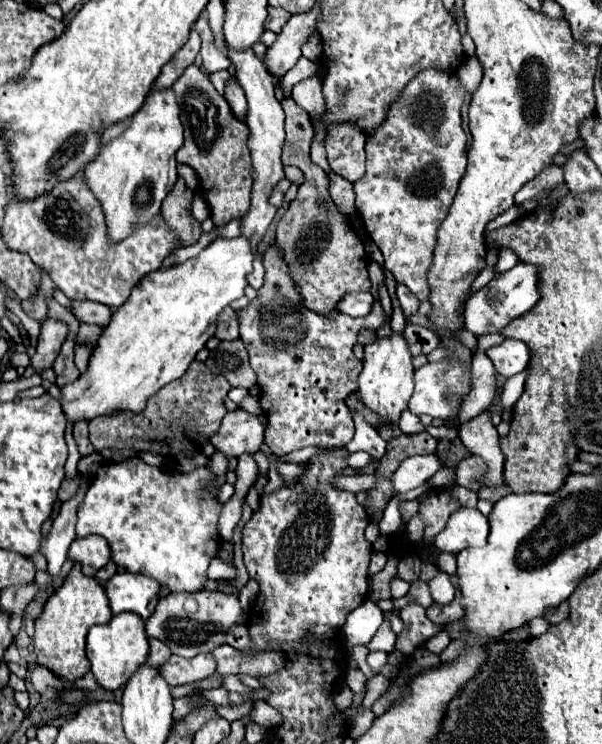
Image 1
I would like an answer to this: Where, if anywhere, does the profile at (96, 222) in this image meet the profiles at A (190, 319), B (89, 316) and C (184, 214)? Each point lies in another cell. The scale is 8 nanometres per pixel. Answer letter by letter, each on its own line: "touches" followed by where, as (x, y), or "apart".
A: touches (136, 284)
B: touches (93, 301)
C: touches (170, 227)

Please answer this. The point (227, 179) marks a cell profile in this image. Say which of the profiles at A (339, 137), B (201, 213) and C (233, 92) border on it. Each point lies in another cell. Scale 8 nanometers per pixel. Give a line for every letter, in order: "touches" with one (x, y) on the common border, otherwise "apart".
A: apart
B: touches (206, 201)
C: touches (231, 109)

